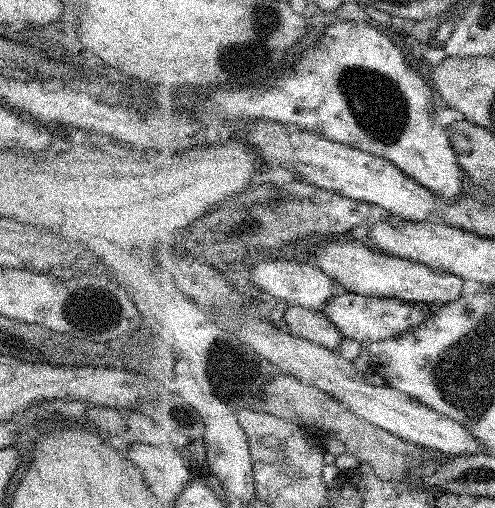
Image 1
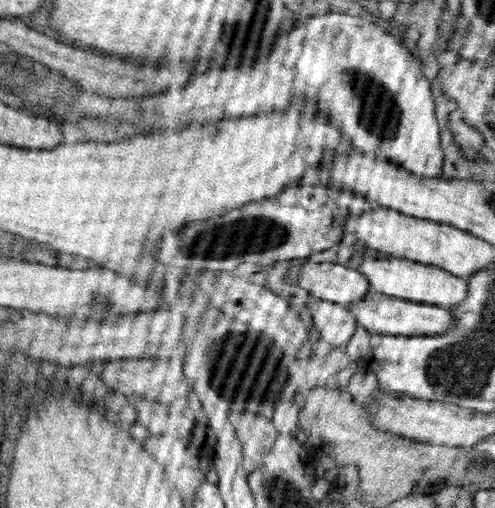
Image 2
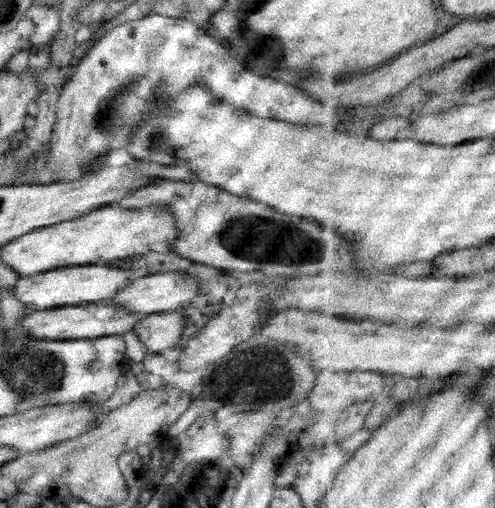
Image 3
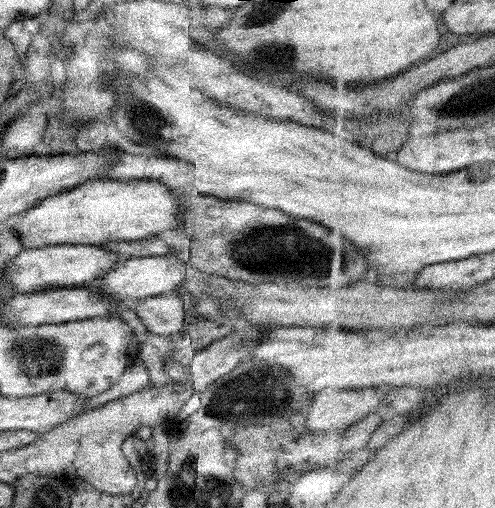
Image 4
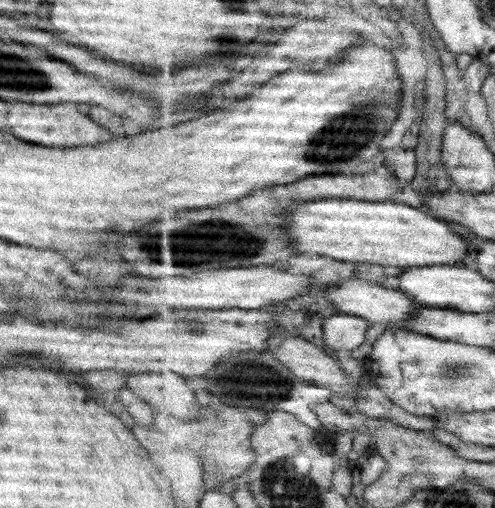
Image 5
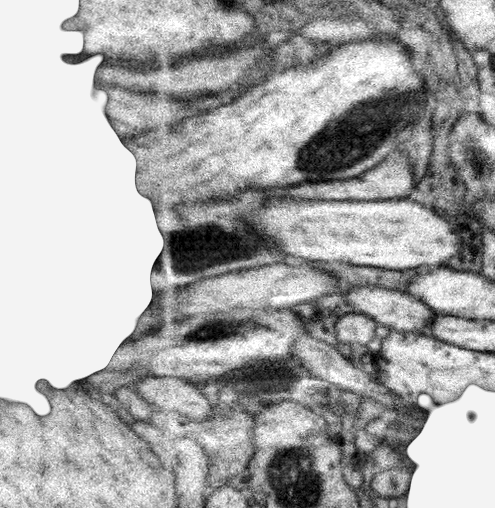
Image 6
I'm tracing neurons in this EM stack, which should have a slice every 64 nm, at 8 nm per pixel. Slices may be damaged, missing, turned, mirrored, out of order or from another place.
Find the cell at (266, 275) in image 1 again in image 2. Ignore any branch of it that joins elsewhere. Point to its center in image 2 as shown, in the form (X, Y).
(327, 281)

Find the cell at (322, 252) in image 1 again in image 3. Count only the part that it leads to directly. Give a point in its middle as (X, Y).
(80, 285)

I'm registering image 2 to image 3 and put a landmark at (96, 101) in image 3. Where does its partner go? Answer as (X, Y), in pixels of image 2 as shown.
(394, 98)

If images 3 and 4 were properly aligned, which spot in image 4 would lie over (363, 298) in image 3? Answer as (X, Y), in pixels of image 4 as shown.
(364, 309)

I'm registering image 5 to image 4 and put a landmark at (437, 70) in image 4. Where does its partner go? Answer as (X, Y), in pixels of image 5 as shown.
(53, 49)

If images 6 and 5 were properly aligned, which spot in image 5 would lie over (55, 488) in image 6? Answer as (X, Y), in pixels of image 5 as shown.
(67, 498)

